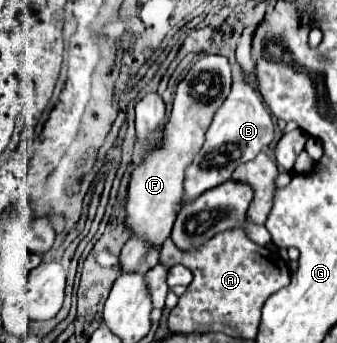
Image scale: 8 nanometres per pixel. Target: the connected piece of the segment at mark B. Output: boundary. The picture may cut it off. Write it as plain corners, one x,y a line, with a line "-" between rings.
244,78
236,80
232,84
232,92
214,114
214,122
206,132
206,142
202,150
196,154
194,162
186,170
186,180
184,180
186,200
192,200
198,194
206,192
208,188
226,182
238,164
254,160
256,154
262,152
262,148
270,146
274,134
276,134
276,120
268,112
258,88
248,84

